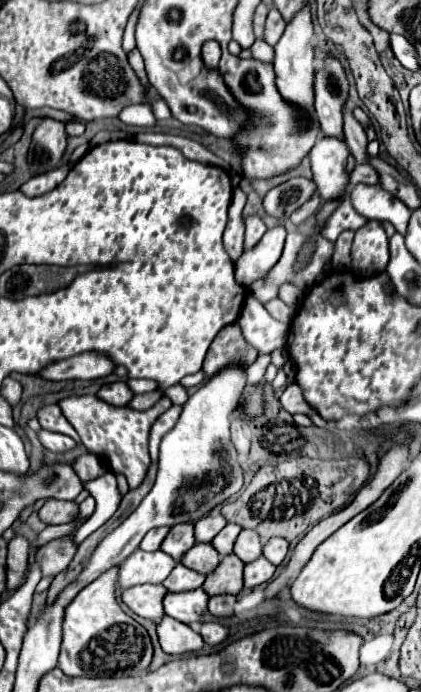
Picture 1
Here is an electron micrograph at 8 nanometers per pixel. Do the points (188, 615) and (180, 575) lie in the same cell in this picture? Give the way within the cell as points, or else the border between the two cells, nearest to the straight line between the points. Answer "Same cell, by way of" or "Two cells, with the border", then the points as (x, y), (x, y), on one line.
Two cells, with the border (168, 592), (189, 592), (190, 590), (196, 590), (196, 588), (202, 587)

